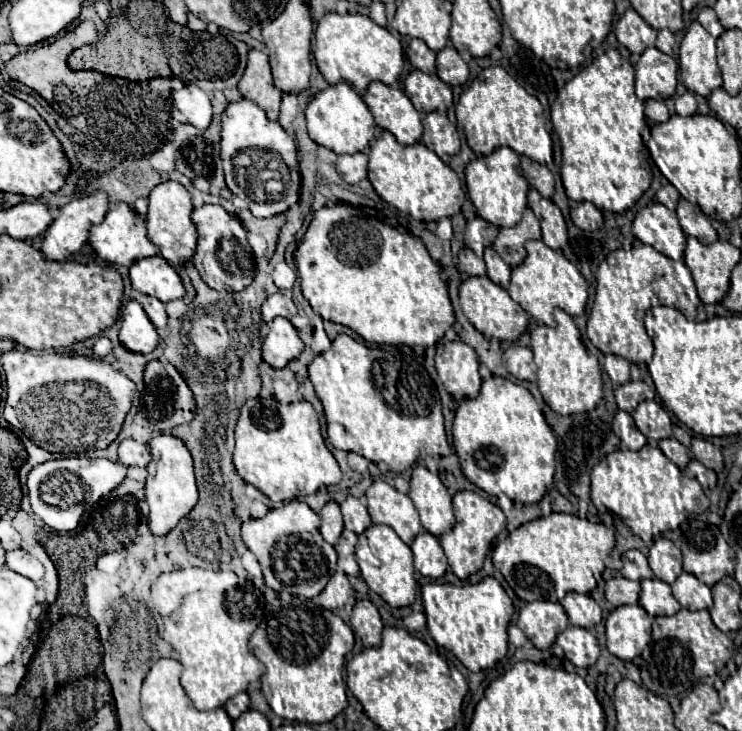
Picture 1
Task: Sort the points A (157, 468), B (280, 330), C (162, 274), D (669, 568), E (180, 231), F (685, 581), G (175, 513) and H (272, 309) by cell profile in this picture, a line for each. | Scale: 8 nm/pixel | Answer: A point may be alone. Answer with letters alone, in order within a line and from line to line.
A G
B
C
D
E
F
H

